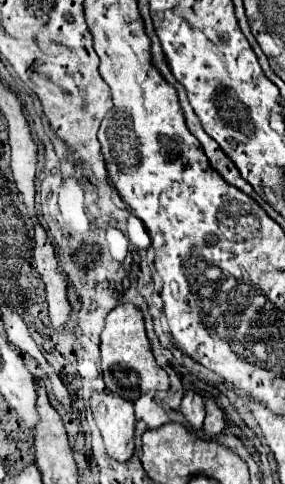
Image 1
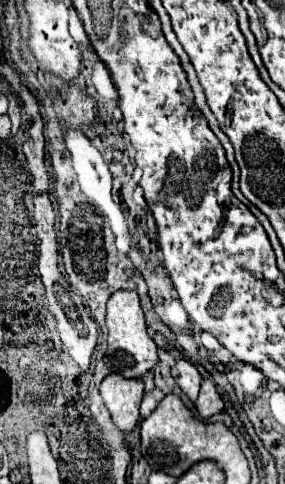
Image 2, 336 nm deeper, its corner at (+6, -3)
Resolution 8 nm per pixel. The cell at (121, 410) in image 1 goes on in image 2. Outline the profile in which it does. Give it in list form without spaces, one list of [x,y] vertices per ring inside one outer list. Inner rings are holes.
[[[110,374],[100,384],[100,396],[112,416],[112,422],[122,432],[132,432],[140,418],[140,402],[144,394],[142,380],[128,380],[120,374]]]

